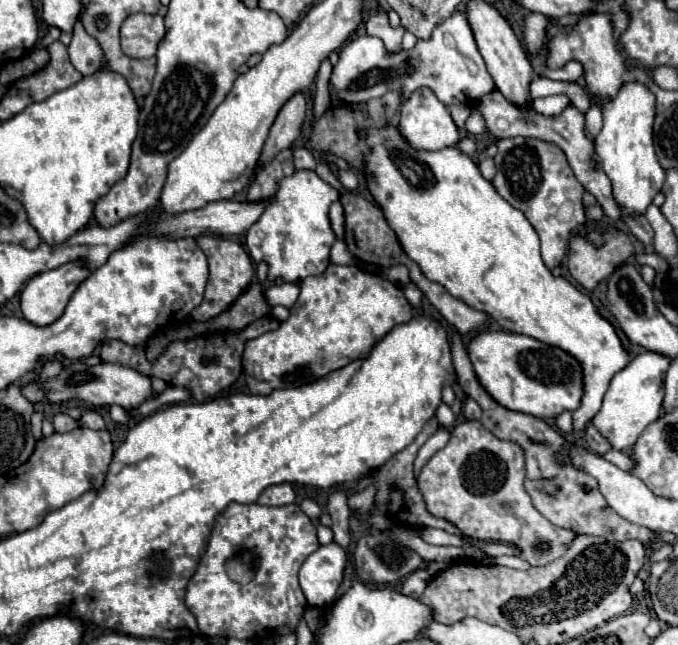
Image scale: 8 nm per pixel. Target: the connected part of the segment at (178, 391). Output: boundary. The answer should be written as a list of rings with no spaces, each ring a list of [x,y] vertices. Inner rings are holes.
[[[168,387],[162,395],[158,395],[156,397],[162,405],[164,403],[184,403],[184,401],[188,401],[190,399],[190,395],[188,395],[188,391],[184,391],[184,387]]]

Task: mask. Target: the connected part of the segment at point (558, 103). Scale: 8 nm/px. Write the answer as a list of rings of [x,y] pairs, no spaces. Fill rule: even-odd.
[[[564,93],[534,99],[534,111],[542,113],[542,115],[560,115],[560,111],[564,111],[564,107],[568,107],[568,105],[570,105],[570,99]]]

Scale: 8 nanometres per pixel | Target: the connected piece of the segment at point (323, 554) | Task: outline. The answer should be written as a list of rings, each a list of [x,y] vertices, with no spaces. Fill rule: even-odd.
[[[328,543],[318,547],[300,567],[300,589],[306,595],[308,605],[312,607],[328,607],[336,591],[344,579],[346,567],[346,551],[336,545]]]

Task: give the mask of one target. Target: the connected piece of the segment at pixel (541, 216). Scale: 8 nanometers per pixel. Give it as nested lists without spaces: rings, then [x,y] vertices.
[[[512,137],[496,141],[496,147],[498,153],[494,161],[498,173],[492,185],[512,207],[520,209],[526,215],[526,219],[532,223],[532,227],[540,235],[542,259],[548,269],[554,269],[562,263],[568,251],[570,233],[578,225],[584,225],[586,221],[582,209],[584,187],[572,175],[572,169],[562,149],[554,143],[528,139],[528,137]]]

